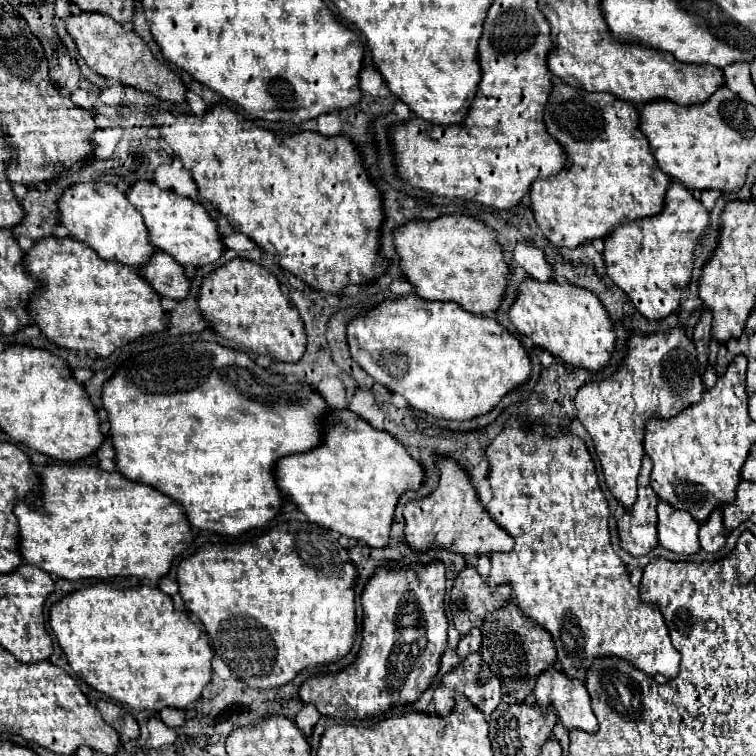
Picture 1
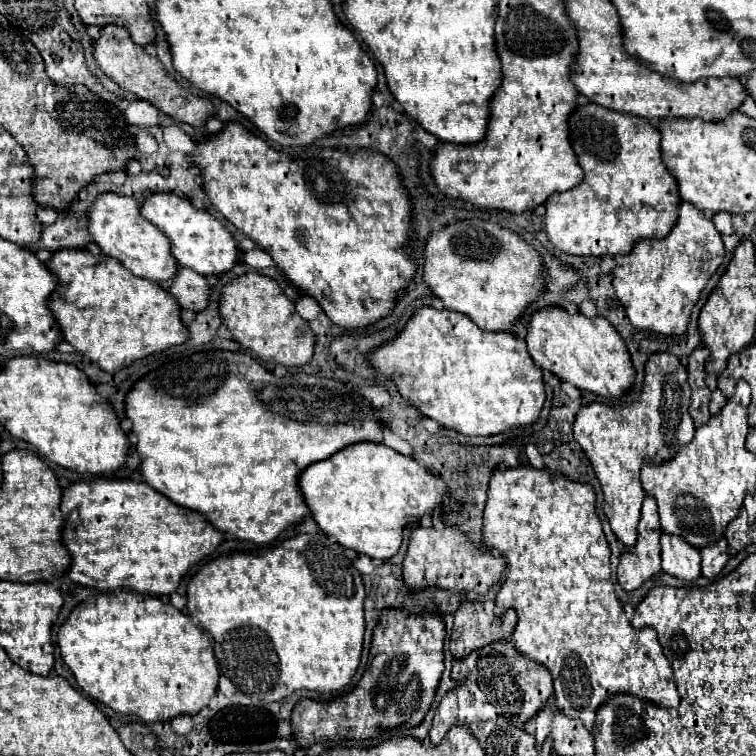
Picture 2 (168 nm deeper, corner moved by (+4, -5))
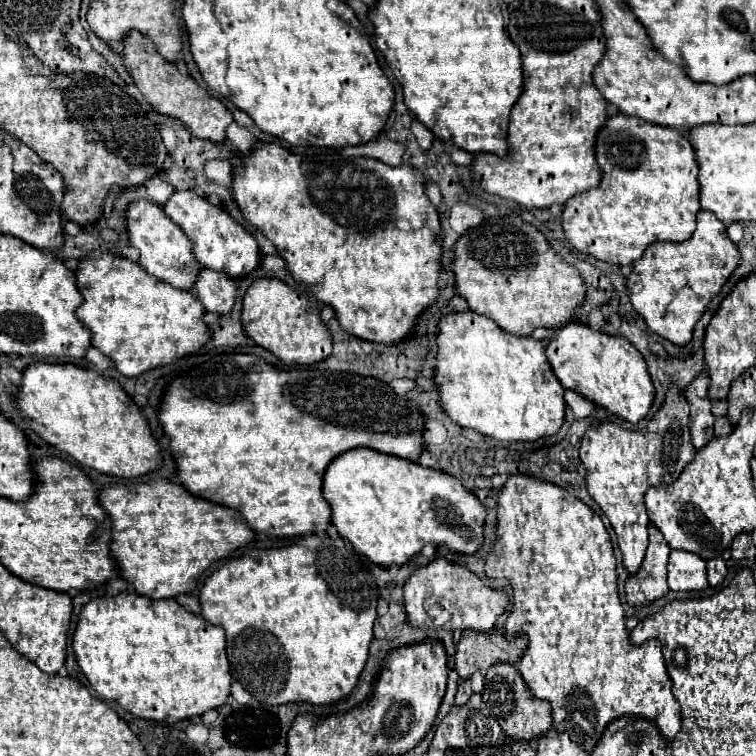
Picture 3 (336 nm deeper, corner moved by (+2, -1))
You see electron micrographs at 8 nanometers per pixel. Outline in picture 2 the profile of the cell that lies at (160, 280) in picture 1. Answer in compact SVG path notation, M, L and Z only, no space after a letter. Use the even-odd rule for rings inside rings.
M178 268L174 278L168 284L168 292L180 304L180 308L188 308L192 312L200 312L208 304L208 284L204 276L194 270Z

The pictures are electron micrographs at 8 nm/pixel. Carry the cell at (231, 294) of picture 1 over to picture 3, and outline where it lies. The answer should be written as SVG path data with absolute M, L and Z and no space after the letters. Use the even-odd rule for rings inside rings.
M260 278L248 288L242 308L242 324L254 344L272 352L286 366L312 366L332 354L332 336L320 318L320 304L282 280Z

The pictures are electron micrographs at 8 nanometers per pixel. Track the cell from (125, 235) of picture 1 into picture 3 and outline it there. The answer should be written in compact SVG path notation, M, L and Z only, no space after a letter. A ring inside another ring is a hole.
M140 200L140 202L130 204L128 212L126 212L126 230L128 230L130 246L140 250L140 254L142 254L140 266L146 268L148 274L152 274L152 276L176 286L176 288L192 290L202 266L194 258L190 238L182 232L180 226L170 222L170 218L162 212L162 206L148 202L148 200Z

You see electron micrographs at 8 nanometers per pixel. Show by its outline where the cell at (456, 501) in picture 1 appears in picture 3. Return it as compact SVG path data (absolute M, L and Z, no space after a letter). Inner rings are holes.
M436 558L430 566L414 570L404 584L406 622L420 630L444 628L450 632L474 630L488 634L496 628L498 618L508 610L508 596L504 590L492 590L482 584L478 576L464 566L456 566L444 558Z

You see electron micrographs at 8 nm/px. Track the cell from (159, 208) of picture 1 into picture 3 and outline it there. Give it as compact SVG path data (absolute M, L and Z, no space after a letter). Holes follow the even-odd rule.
M176 192L166 204L164 212L186 232L186 236L194 244L194 254L198 256L198 262L204 268L212 268L218 272L226 272L230 278L242 278L248 276L262 260L258 242L254 236L238 224L228 212L224 212L220 206L210 204L206 198L198 196L196 192Z

